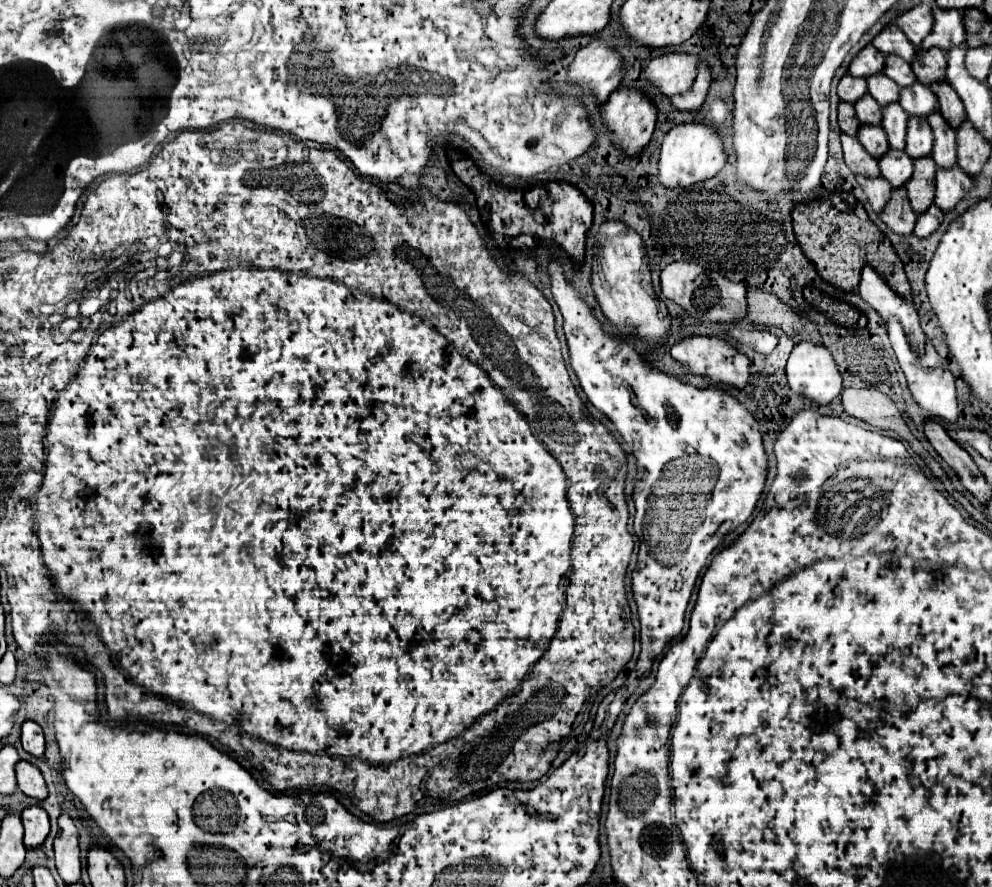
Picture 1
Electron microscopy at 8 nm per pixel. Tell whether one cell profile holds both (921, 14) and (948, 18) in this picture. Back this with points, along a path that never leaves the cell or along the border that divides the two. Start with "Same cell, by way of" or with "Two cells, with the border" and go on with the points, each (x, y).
Two cells, with the border (920, 47), (922, 41), (930, 34), (930, 31), (934, 26), (934, 16), (932, 15), (931, 6)

